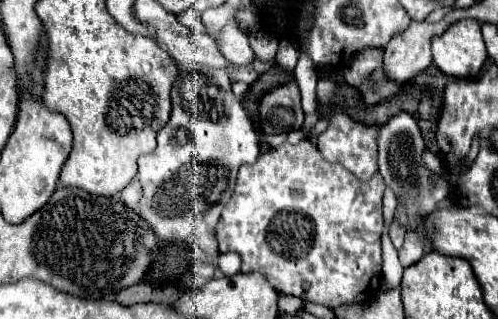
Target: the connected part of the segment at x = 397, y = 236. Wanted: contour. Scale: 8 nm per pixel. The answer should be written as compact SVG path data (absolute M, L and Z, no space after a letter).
M394 218L392 226L390 226L390 240L392 240L392 244L396 246L396 250L402 246L402 242L404 242L404 234L406 234L404 226Z

